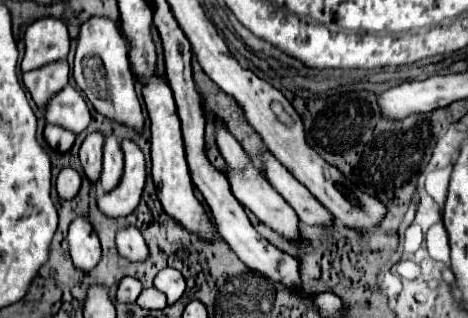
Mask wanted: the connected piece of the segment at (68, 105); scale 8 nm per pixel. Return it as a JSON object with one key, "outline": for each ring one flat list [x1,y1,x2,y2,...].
{"outline":[[66,85,64,91,60,91,58,95,54,95,54,99,50,99,46,107,46,121,78,135,88,127,90,111,82,95,70,85]]}

